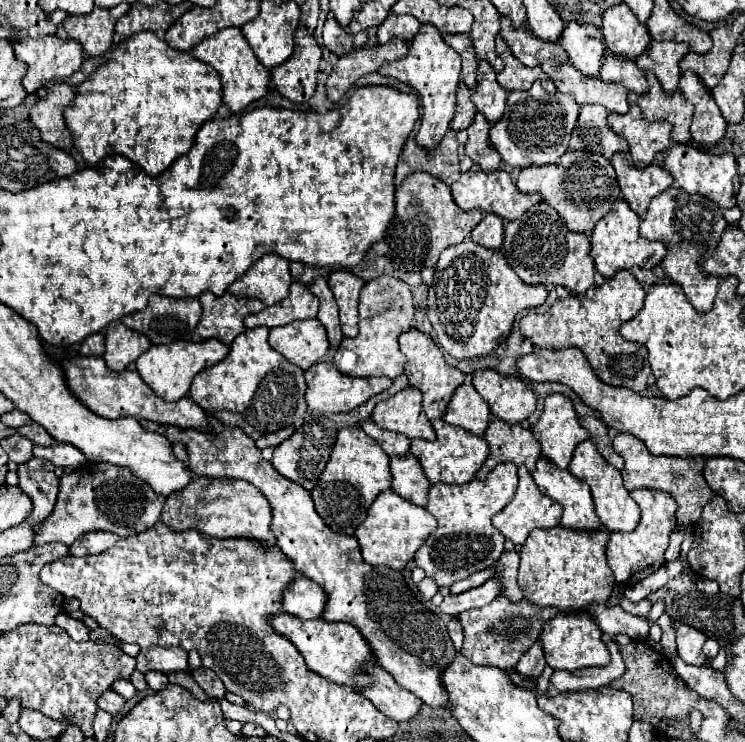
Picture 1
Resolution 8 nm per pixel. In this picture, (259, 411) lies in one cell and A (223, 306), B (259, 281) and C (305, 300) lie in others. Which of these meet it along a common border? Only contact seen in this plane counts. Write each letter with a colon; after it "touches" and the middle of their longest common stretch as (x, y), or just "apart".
A: touches (237, 336)
B: apart
C: touches (257, 326)

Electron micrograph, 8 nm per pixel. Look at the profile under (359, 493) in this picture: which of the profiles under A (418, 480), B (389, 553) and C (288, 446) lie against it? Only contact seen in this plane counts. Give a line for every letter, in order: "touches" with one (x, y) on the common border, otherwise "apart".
A: touches (390, 472)
B: touches (368, 509)
C: touches (327, 462)

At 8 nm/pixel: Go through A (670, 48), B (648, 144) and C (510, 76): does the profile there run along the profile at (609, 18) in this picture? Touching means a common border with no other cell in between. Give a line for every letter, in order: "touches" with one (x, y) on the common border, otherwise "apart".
A: touches (644, 51)
B: apart
C: apart

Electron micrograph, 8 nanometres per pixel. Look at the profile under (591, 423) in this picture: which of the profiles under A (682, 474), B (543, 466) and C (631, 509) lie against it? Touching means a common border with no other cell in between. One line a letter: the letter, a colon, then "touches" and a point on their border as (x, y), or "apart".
A: touches (616, 451)
B: apart
C: touches (603, 456)

